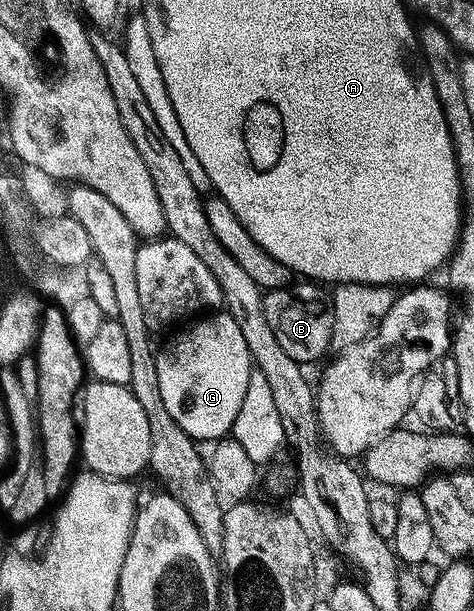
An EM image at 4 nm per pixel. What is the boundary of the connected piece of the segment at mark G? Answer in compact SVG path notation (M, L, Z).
M218 312L214 317L197 324L193 329L183 334L173 345L156 356L156 370L159 376L159 389L167 411L176 423L197 443L209 441L215 443L224 440L234 427L243 399L250 387L250 379L255 372L253 359L247 341L243 336L234 317L228 312Z

